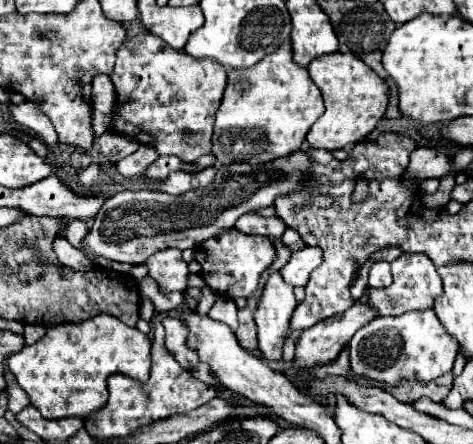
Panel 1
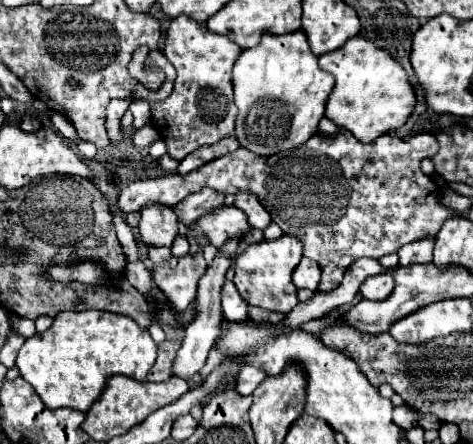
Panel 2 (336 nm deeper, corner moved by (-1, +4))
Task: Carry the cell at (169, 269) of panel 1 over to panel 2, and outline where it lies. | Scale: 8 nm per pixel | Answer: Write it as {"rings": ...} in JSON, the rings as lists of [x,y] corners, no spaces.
{"rings":[[[141,207],[139,233],[145,245],[171,247],[177,237],[177,215],[171,207]]]}

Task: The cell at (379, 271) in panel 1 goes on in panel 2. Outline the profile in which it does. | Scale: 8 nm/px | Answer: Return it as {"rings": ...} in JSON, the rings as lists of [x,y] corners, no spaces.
{"rings":[[[375,275],[375,277],[369,277],[359,293],[363,299],[369,299],[369,301],[381,301],[381,299],[387,299],[393,291],[393,277],[391,275]]]}

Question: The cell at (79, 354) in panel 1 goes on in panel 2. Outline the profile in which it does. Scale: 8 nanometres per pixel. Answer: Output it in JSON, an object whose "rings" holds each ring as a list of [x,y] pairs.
{"rings":[[[91,309],[91,311],[61,311],[45,333],[35,333],[23,343],[23,347],[19,349],[17,367],[21,371],[21,377],[31,383],[35,393],[49,409],[69,407],[87,413],[89,407],[101,397],[103,387],[111,375],[121,373],[137,381],[145,381],[145,375],[153,367],[155,359],[157,345],[153,343],[147,329],[141,329],[137,323],[133,323],[133,319],[125,315]]]}

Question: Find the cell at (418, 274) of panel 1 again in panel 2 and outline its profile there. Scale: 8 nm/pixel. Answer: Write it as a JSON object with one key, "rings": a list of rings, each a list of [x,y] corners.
{"rings":[[[419,239],[419,241],[413,241],[405,247],[401,247],[399,253],[399,265],[405,267],[405,265],[411,265],[411,263],[429,263],[433,261],[433,243],[435,239]]]}

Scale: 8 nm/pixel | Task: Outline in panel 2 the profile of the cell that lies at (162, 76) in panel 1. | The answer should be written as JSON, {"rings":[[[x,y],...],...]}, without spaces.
{"rings":[[[179,15],[171,21],[163,53],[175,67],[177,81],[165,101],[151,101],[151,123],[167,143],[167,153],[173,159],[181,161],[191,151],[233,135],[237,107],[233,103],[231,69],[241,51],[237,43],[223,35],[213,35],[205,23],[197,23],[187,15]]]}

